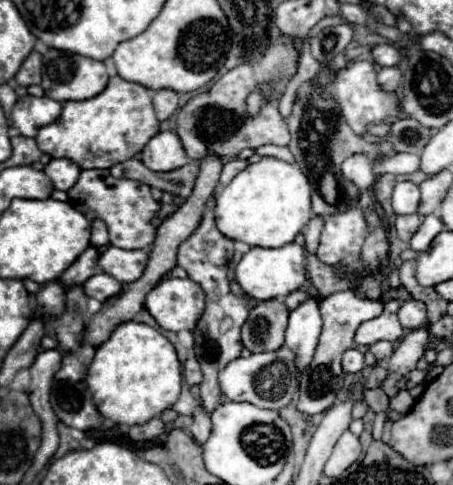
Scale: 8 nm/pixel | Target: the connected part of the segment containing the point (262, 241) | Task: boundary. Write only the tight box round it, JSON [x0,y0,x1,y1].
[215,156,311,248]

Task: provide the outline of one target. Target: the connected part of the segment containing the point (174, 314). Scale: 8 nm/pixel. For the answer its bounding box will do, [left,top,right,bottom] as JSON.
[145,278,205,330]

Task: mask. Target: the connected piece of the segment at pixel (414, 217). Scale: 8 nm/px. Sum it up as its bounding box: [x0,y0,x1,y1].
[395,212,425,242]

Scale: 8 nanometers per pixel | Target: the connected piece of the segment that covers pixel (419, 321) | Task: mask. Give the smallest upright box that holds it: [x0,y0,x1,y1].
[399,300,427,330]

